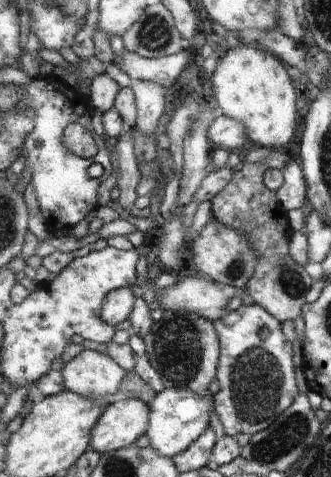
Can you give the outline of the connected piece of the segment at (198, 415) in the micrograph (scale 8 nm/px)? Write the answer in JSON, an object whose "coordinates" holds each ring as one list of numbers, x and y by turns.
{"coordinates":[[183,387,177,389,167,388,155,393,155,398,146,403,147,426,145,438,149,440,149,448,157,452,159,456,173,458,193,444,209,426,209,415,213,412,213,400,203,398,199,394,193,394,191,390]]}

